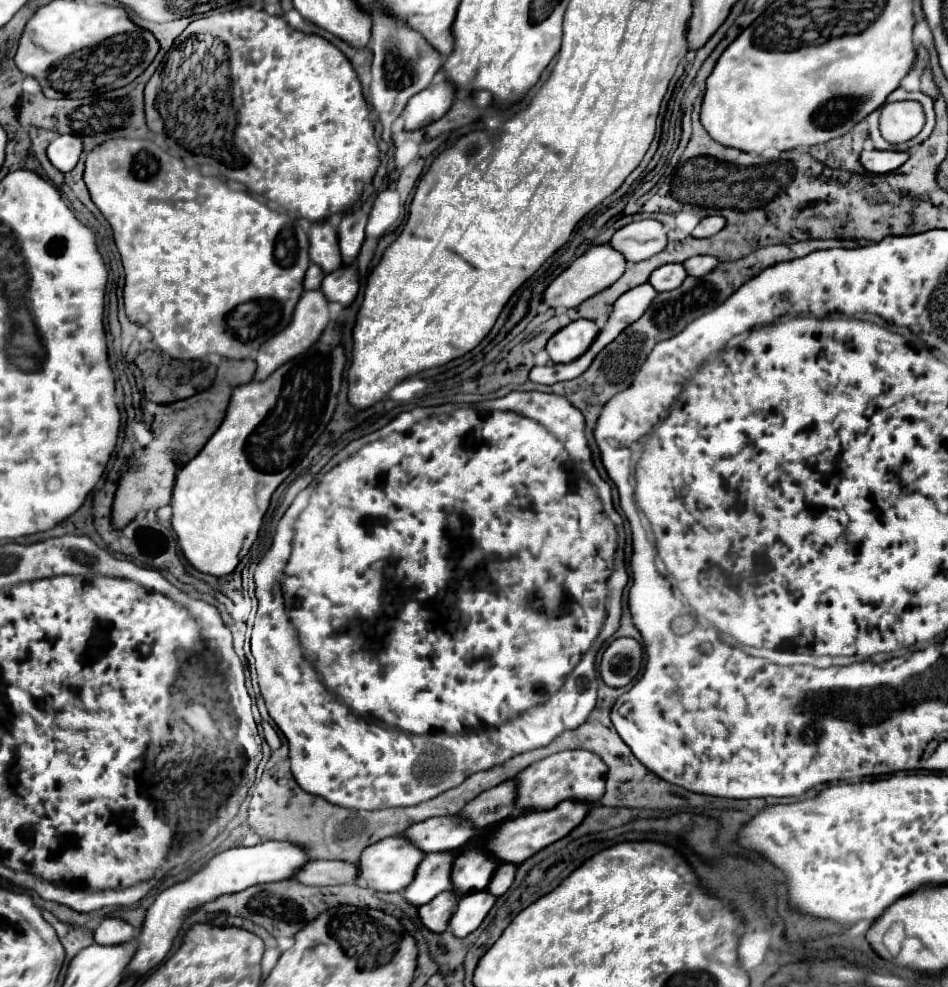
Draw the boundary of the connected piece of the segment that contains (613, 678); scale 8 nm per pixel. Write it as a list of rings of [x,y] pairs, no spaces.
[[[617,638],[609,644],[601,658],[601,678],[607,686],[621,688],[631,684],[641,670],[641,644],[633,638]]]

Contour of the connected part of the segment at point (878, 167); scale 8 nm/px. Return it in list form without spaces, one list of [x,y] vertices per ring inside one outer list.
[[[863,150],[859,156],[861,166],[871,174],[889,174],[897,170],[909,156],[905,152],[891,150]]]

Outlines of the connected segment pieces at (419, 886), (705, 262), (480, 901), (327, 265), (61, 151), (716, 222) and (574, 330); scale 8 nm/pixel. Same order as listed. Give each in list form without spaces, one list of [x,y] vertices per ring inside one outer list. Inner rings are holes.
[[[433,852],[425,854],[421,866],[417,868],[415,880],[403,888],[403,898],[415,906],[431,902],[437,894],[451,890],[451,868],[455,852]]]
[[[693,256],[683,262],[687,274],[695,276],[695,278],[707,276],[709,272],[713,272],[713,268],[717,268],[717,264],[719,264],[719,260],[715,256]]]
[[[485,890],[461,896],[457,902],[457,910],[451,916],[449,930],[459,938],[471,934],[475,928],[479,928],[479,924],[483,922],[483,918],[487,916],[487,912],[493,908],[495,902],[497,902],[497,896]]]
[[[327,220],[325,224],[313,224],[309,232],[309,256],[325,272],[333,272],[342,266],[337,234]]]
[[[65,134],[65,136],[57,136],[49,148],[47,148],[47,158],[49,162],[53,162],[53,166],[59,172],[69,172],[75,168],[75,164],[79,162],[79,156],[83,152],[83,144],[77,136],[73,134]]]
[[[709,216],[699,222],[699,226],[693,230],[693,236],[695,238],[709,238],[709,236],[717,234],[719,230],[723,230],[723,226],[725,226],[723,216]]]
[[[575,320],[559,330],[547,344],[547,352],[553,362],[571,362],[585,354],[585,350],[597,338],[599,328],[591,320]]]

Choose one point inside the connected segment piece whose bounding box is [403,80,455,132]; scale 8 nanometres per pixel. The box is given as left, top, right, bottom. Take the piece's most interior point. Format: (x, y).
(433, 102)

